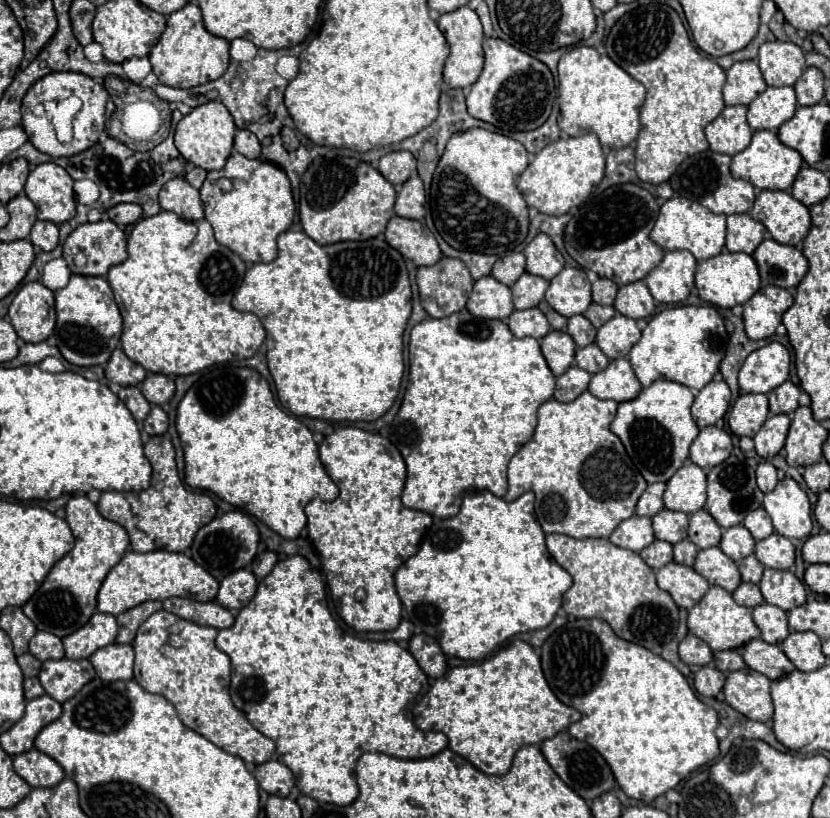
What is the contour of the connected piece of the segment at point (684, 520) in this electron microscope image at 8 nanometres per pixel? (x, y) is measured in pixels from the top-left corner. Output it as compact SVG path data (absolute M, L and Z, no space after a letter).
M663 508L651 520L653 520L653 530L655 530L657 540L677 544L687 538L689 516L685 512L673 512L673 510Z

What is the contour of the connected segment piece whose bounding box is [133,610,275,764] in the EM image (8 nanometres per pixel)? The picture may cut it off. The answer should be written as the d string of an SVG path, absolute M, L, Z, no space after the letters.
M159 610L151 614L137 630L133 640L135 648L135 682L147 692L165 696L179 714L179 720L205 736L221 750L239 756L251 764L267 762L275 752L275 742L265 738L251 722L239 712L229 696L231 660L215 646L217 630L183 620L171 612Z

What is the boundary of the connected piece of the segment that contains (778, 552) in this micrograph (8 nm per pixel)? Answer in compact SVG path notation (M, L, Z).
M773 532L755 546L755 556L765 568L789 570L795 564L795 546L789 538Z

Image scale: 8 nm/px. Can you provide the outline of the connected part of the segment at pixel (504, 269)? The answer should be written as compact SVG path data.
M513 251L509 256L503 256L495 262L491 274L505 286L513 286L513 282L517 282L517 278L521 278L523 272L525 272L525 256L522 252Z

